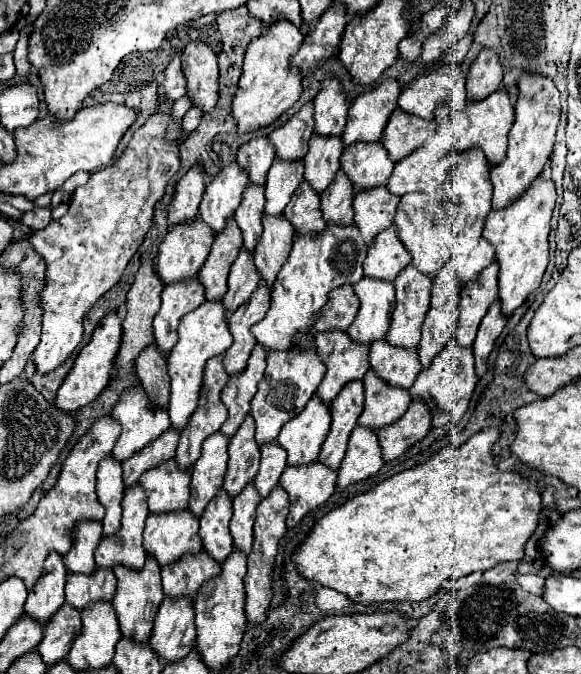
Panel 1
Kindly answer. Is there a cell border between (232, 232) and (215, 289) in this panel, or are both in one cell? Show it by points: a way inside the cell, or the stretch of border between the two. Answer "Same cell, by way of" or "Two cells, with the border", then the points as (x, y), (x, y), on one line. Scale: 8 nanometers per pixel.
Same cell, by way of (221, 261), (219, 289)

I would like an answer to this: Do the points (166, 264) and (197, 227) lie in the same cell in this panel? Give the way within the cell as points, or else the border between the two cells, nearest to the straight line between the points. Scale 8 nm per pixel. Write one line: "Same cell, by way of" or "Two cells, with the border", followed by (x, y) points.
Same cell, by way of (181, 245)

